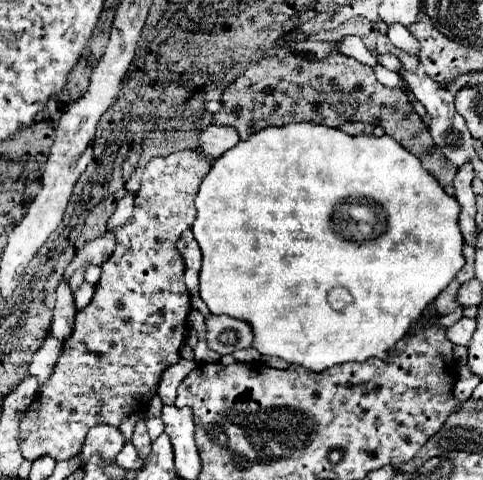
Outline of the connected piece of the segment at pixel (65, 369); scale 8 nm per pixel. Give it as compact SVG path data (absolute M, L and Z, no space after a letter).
M184 149L184 151L178 151L178 153L172 153L168 157L154 157L146 169L144 169L144 175L142 175L142 185L140 189L136 191L134 195L134 217L130 223L126 223L124 227L120 227L116 231L116 249L114 253L110 255L110 259L106 263L102 263L102 275L100 275L100 281L96 283L94 287L94 297L92 301L88 303L88 307L80 309L76 313L76 321L74 321L74 331L72 335L64 341L64 349L62 349L62 355L58 357L58 363L54 367L54 373L50 377L50 381L46 383L46 387L40 391L40 395L34 399L34 403L30 405L26 417L22 419L22 425L20 425L20 447L22 447L22 455L24 459L38 459L42 455L50 455L54 457L56 461L64 461L64 459L70 459L74 455L78 455L78 451L82 449L82 443L84 443L84 437L86 433L94 427L94 425L112 425L112 427L120 427L122 419L128 417L128 415L134 415L134 413L142 413L144 411L144 405L156 395L156 389L158 389L158 383L160 383L160 373L164 369L168 369L170 365L176 365L180 361L180 349L186 341L186 333L188 333L188 313L190 313L190 295L184 287L184 257L178 253L176 249L176 243L178 239L182 237L182 233L186 229L192 227L194 223L194 217L196 217L196 207L194 207L194 197L198 193L198 187L202 183L202 179L206 177L206 173L210 171L212 167L212 161L206 159L198 149Z

